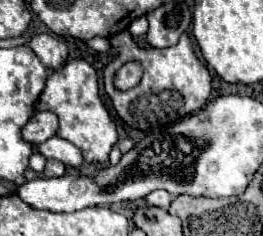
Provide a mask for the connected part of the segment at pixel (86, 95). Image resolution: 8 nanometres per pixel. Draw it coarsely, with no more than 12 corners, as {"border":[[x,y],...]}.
{"border":[[84,60],[52,70],[36,110],[86,162],[108,162],[116,124]]}

